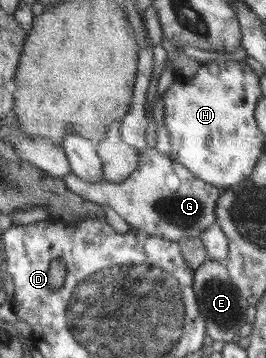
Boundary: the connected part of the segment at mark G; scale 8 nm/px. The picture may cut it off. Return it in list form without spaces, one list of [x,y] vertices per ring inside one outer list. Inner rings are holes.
[[[146,148],[140,152],[138,168],[120,182],[86,182],[71,171],[62,178],[69,191],[89,202],[111,208],[130,226],[135,226],[149,235],[176,242],[185,236],[197,238],[209,225],[216,223],[217,199],[223,192],[220,186],[211,185],[195,177],[169,154],[159,153],[155,148]]]

